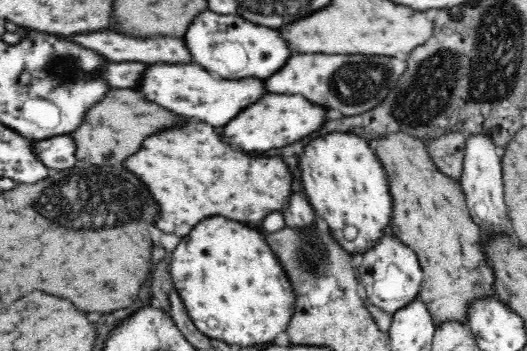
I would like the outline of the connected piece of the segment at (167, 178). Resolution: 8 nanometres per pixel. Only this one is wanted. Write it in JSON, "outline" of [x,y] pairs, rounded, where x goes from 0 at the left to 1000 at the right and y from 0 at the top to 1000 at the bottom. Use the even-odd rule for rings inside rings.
{"outline":[[[364,350],[349,373],[326,368],[277,396],[277,413],[258,442],[250,442],[250,453],[243,453],[239,470],[247,476],[247,487],[269,504],[273,521],[281,521],[288,556],[304,578],[307,613],[296,630],[300,652],[342,678],[357,670],[364,647],[380,630],[410,613],[455,635],[491,641],[512,607],[535,607],[546,590],[546,567],[556,550],[558,504],[531,447],[474,447],[467,436],[444,436],[429,407],[421,407],[410,368],[391,350]]]}

